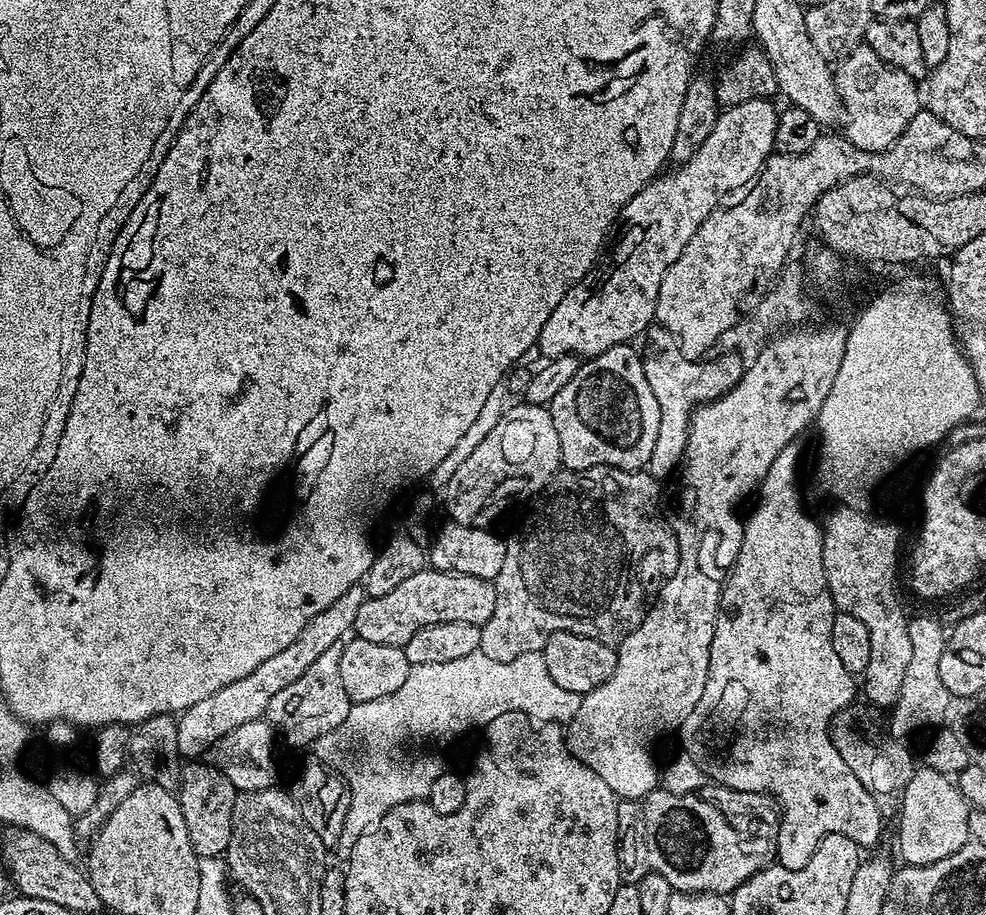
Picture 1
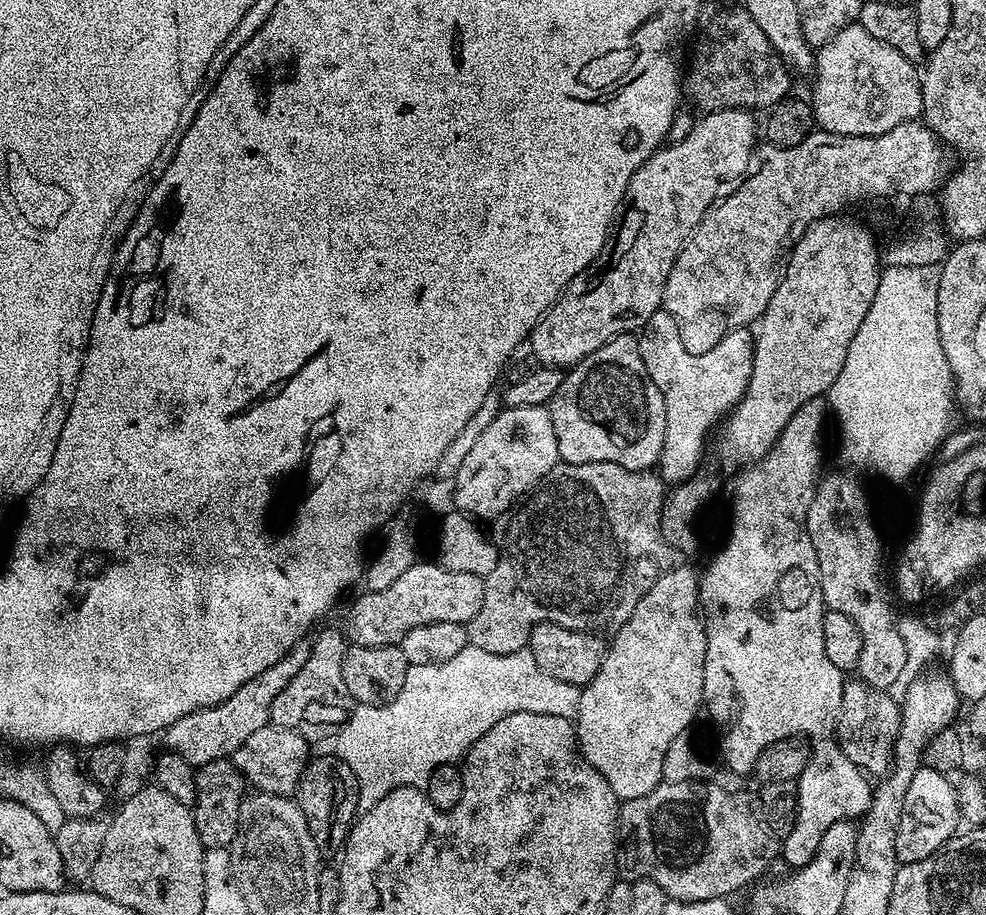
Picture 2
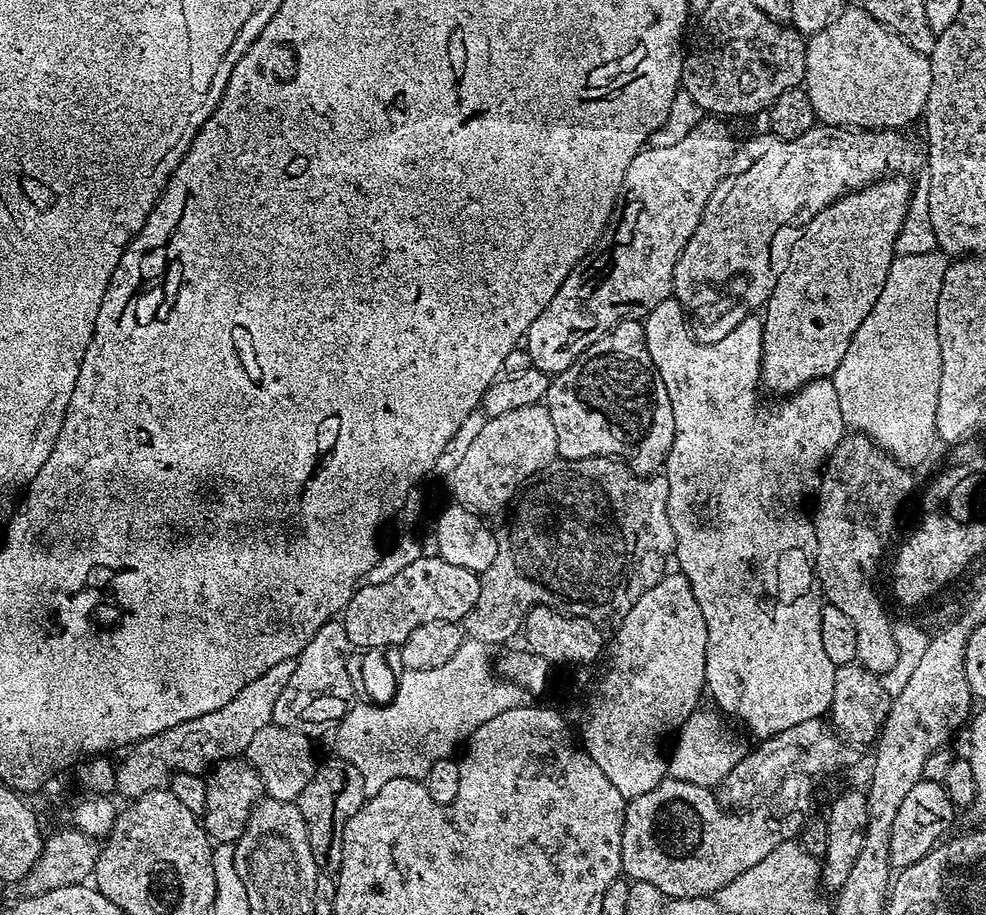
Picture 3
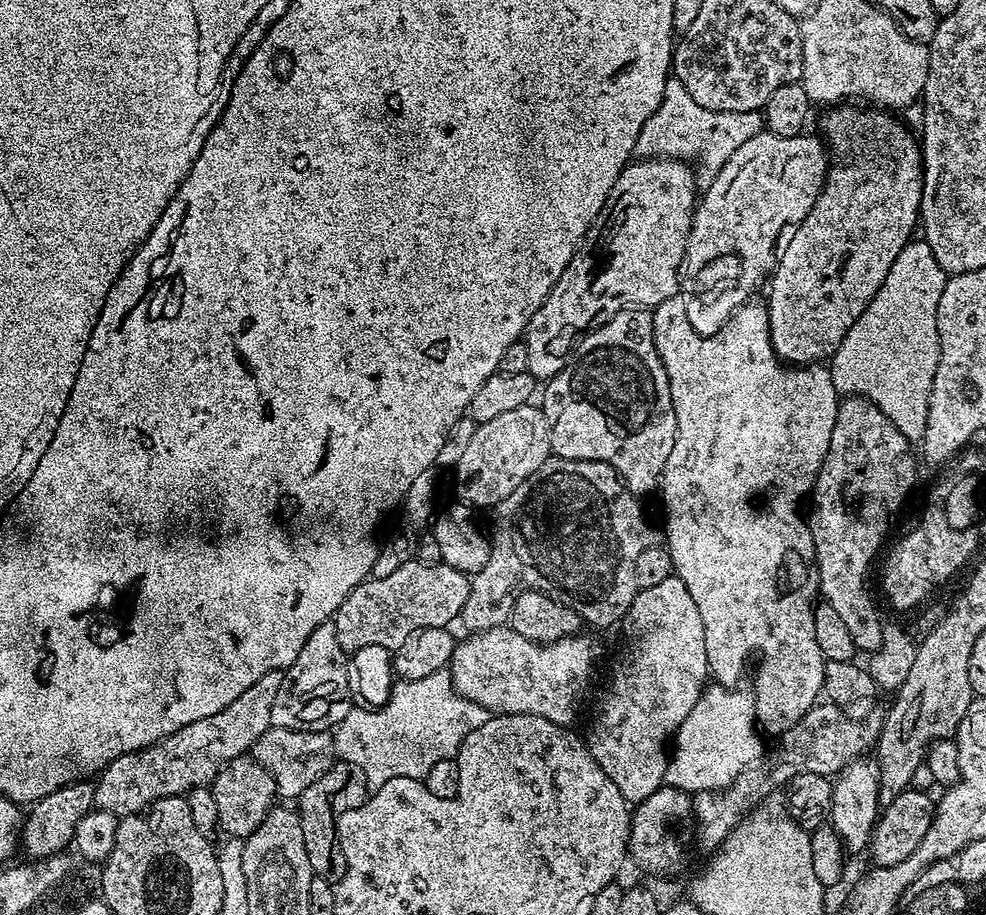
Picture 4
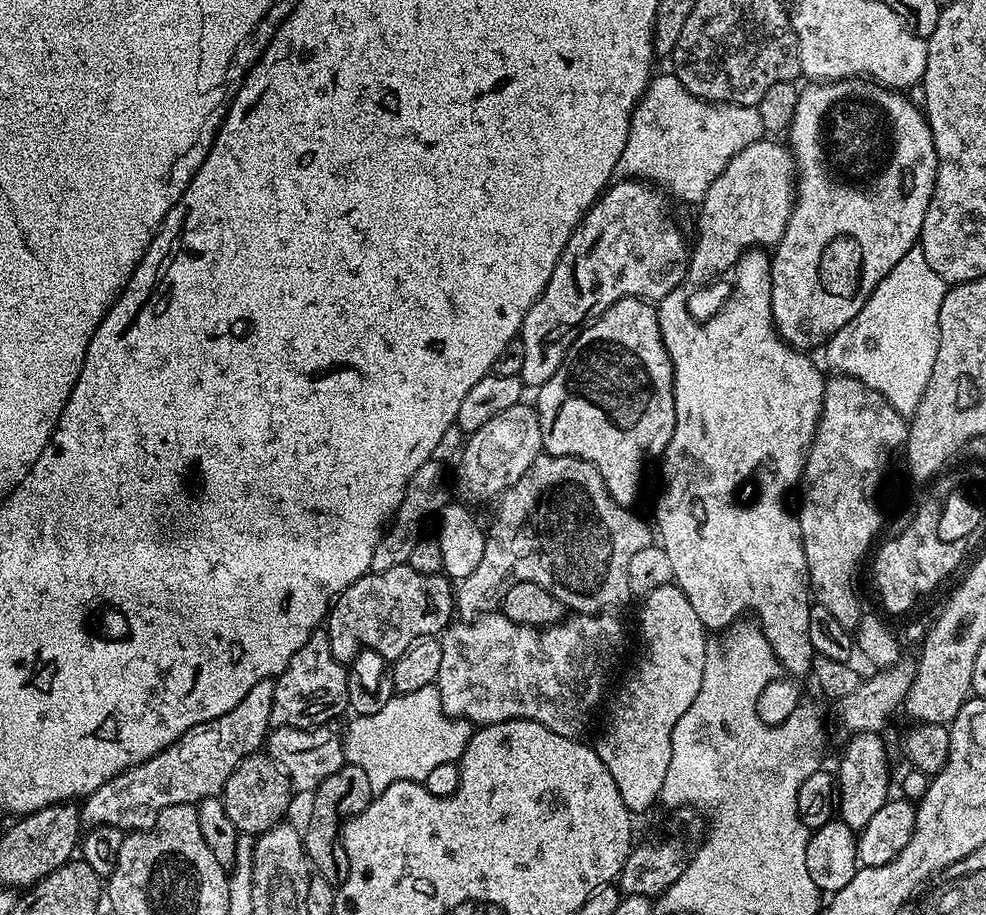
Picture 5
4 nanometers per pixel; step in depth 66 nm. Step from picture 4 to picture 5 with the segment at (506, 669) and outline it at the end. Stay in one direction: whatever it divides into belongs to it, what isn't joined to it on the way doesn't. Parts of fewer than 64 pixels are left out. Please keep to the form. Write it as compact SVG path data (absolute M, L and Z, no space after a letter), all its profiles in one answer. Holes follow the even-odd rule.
M499 611L485 612L477 620L452 622L439 637L442 664L438 666L435 687L445 716L467 720L476 726L507 720L533 720L554 734L583 737L584 727L592 720L592 711L600 704L600 695L608 684L608 671L624 644L624 624L611 611L599 614L572 614L563 622L547 628L531 628L510 622Z

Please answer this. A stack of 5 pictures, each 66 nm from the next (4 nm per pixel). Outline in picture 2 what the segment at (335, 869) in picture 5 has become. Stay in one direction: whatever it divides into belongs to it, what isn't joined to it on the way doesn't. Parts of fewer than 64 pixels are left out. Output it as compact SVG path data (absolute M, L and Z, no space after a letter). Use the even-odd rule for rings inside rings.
M335 754L309 759L308 767L304 769L304 776L300 779L300 786L294 793L294 799L299 804L302 814L306 818L306 826L310 826L310 834L316 843L316 849L321 857L328 858L341 851L346 839L346 823L344 812L357 811L356 803L360 787L356 785L356 776L346 766L344 761Z

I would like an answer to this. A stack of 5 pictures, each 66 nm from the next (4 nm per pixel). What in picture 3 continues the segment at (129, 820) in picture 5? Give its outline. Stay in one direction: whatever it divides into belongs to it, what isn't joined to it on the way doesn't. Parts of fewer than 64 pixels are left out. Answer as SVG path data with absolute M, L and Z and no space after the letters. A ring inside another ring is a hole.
M295 660L278 662L278 666L270 666L270 670L266 670L266 674L254 678L254 682L250 682L250 686L246 686L233 700L226 702L226 706L222 706L222 710L202 714L202 718L190 718L190 722L182 722L170 730L162 730L150 738L131 745L126 752L128 757L116 764L116 792L119 795L128 796L129 801L134 801L147 792L153 792L155 788L165 787L177 772L199 776L207 773L222 760L239 757L246 750L246 746L250 746L250 738L254 738L254 734L258 734L258 730L262 730L272 723L274 702L278 698L278 694L282 694L286 682L290 682L290 674L294 674L295 665Z

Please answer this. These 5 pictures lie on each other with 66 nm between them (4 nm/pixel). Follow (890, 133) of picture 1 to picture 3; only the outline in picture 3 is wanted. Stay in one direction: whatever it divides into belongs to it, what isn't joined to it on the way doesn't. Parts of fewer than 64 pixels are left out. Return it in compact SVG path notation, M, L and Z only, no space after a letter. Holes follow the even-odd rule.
M863 7L848 8L832 17L824 28L816 33L809 35L806 40L804 49L804 79L802 87L808 93L812 113L816 116L817 121L822 124L832 124L836 128L847 128L849 130L904 130L907 124L912 124L921 119L924 115L926 98L930 94L930 66L928 65L929 57L923 52L917 52L915 48L910 47L904 40L901 40L896 33L889 31L888 28L882 27L877 20Z

